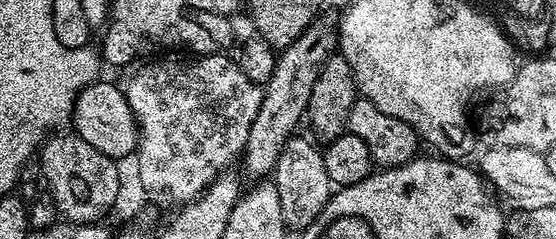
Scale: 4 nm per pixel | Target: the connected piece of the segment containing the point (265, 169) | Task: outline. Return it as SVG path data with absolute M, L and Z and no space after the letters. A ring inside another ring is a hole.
M312 22L290 45L278 52L272 76L263 87L263 100L257 117L247 134L247 145L243 148L241 175L244 180L263 181L274 172L277 161L287 142L296 134L299 122L308 114L310 94L320 67L337 47L337 27L332 23Z

